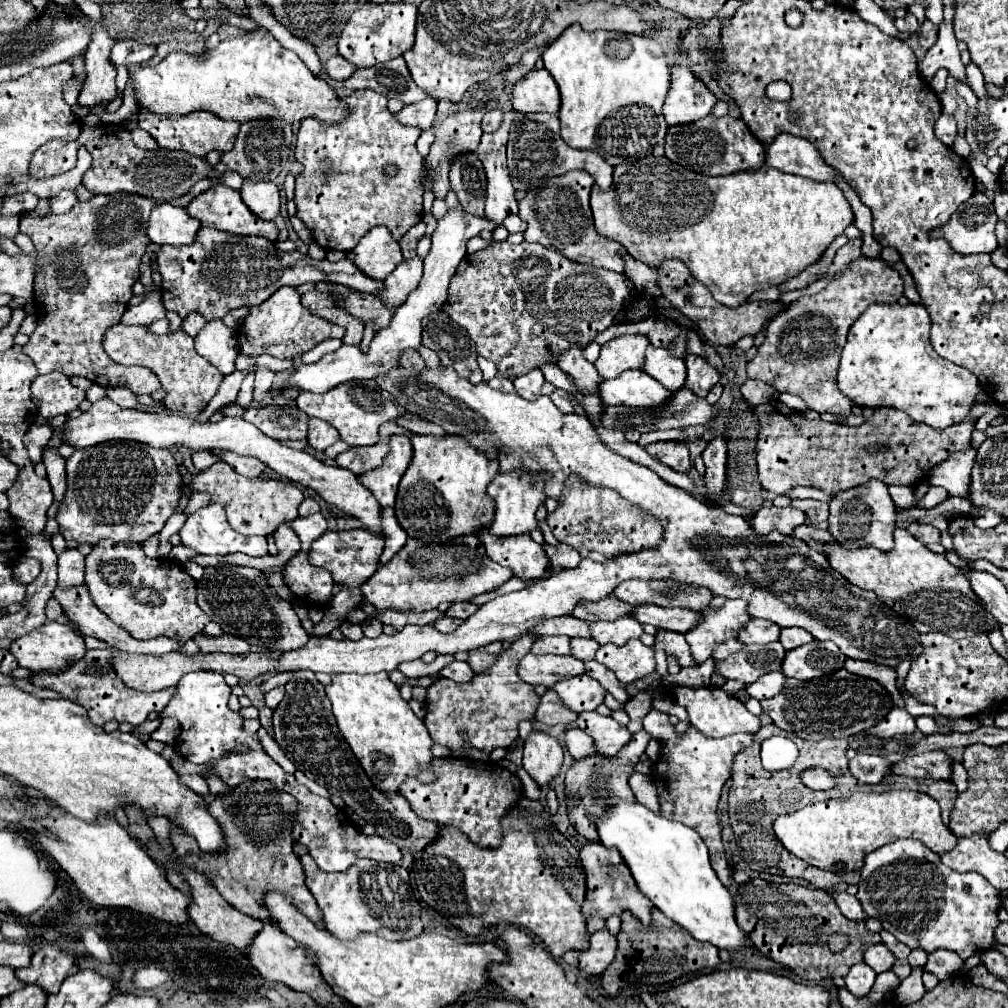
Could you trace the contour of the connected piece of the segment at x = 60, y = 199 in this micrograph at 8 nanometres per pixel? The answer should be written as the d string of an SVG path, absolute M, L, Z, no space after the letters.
M62 190L62 192L58 192L58 196L54 196L54 198L50 200L50 210L52 210L52 214L64 214L64 212L68 212L76 202L78 202L78 196L76 196L74 190Z

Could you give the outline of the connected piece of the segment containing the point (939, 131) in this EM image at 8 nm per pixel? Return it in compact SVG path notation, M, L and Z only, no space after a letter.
M942 114L942 116L936 120L936 124L934 124L934 134L936 134L936 138L938 138L942 144L952 146L954 136L956 136L956 120L954 120L954 116Z

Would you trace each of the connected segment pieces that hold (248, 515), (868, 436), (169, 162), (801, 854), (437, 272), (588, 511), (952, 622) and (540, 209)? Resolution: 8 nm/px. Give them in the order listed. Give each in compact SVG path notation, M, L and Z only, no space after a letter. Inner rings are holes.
M222 460L212 464L208 470L202 470L196 478L186 480L188 492L208 492L212 496L212 502L222 502L226 504L228 512L228 522L230 526L246 536L268 536L272 534L282 522L290 522L298 516L298 506L304 500L302 490L288 480L282 478L270 478L270 480L260 480L260 478L246 478L236 474L228 464Z
M780 400L756 406L754 414L762 424L756 444L760 484L782 496L788 496L796 486L814 486L826 494L838 494L872 478L882 480L884 484L916 486L918 480L924 480L930 470L944 462L952 452L970 448L970 436L976 426L976 420L968 412L962 422L948 426L946 430L934 430L910 420L908 414L896 408L876 408L864 424L842 426L820 418L810 420L804 412L790 410ZM874 442L882 444L882 448L870 452L868 446Z
M100 124L94 128L84 128L76 144L84 144L84 148L92 154L94 162L92 168L86 172L82 184L92 194L116 194L116 192L130 192L140 194L154 200L174 200L188 194L188 190L208 178L212 166L206 158L190 156L182 150L140 150L132 138L126 126L114 126L114 124Z
M888 790L880 794L856 792L850 798L816 802L798 812L778 816L772 828L790 854L822 870L834 870L838 864L846 870L860 870L866 854L894 842L896 838L916 838L936 854L952 850L958 840L942 822L938 802L932 796L912 790Z
M460 204L456 208L450 208L442 218L438 218L436 232L432 234L432 248L430 248L428 256L424 258L424 276L422 276L418 288L394 312L392 322L386 328L382 328L382 330L378 330L374 334L368 352L364 352L360 346L346 346L344 344L336 352L324 354L314 364L302 364L300 368L294 368L278 390L282 392L286 388L298 388L298 390L310 390L310 392L322 394L322 392L328 392L330 388L334 388L334 386L338 386L342 382L376 378L376 376L386 374L388 370L396 368L400 352L420 346L422 318L432 314L432 312L438 312L442 308L442 304L446 302L446 296L448 296L448 284L450 284L460 260L466 256L466 242L470 238L478 236L484 228L494 230L494 224L484 220L484 218L470 216L468 212L462 210Z
M570 476L570 480L566 480L562 500L558 500L556 510L548 514L546 524L560 542L572 546L582 558L590 558L594 562L608 562L624 554L654 548L664 536L664 528L656 516L652 518L650 512L642 512L642 508L630 504L612 488L586 484L584 480L578 480L578 476Z
M906 528L894 530L894 548L890 552L882 552L872 546L850 550L838 542L826 542L824 552L832 568L848 582L862 590L876 592L886 606L908 618L918 632L950 632L954 638L964 638L980 630L990 632L1000 626L990 612L984 610L978 596L974 596L966 574L952 566L944 554L930 552Z
M566 172L562 176L546 180L542 188L530 190L528 196L520 200L520 218L528 222L524 238L528 242L538 242L546 248L552 248L568 260L608 268L614 272L624 272L624 262L618 256L618 250L622 246L600 236L594 228L588 204L592 184L594 180L586 172Z

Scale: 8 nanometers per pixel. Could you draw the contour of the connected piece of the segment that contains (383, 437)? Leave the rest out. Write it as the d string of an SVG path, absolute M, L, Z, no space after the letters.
M386 422L386 424L382 424L382 428L380 428L380 442L387 442L392 434L400 434L400 432L406 434L406 436L410 436L410 432L404 430L404 428L400 428L398 424Z

